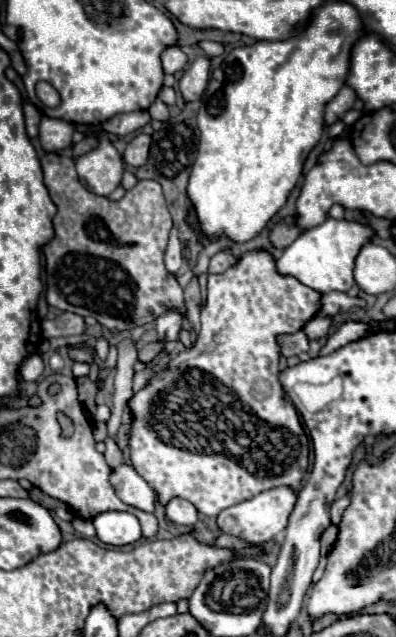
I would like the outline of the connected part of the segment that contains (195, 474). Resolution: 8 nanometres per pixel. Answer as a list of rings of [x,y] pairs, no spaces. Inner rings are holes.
[[[249,250],[241,258],[237,258],[237,262],[229,266],[223,274],[209,276],[209,296],[207,296],[207,302],[201,304],[201,332],[195,344],[189,350],[177,354],[163,372],[153,376],[149,384],[137,394],[133,394],[133,398],[129,400],[129,406],[133,410],[133,428],[131,428],[131,438],[129,438],[131,462],[135,470],[147,480],[147,484],[157,492],[157,498],[161,504],[167,504],[171,498],[183,498],[183,500],[189,500],[201,514],[217,516],[221,510],[235,506],[239,502],[251,500],[259,492],[275,488],[275,486],[289,486],[295,492],[299,490],[303,474],[307,472],[307,466],[309,466],[309,438],[299,422],[299,414],[295,406],[287,402],[283,386],[279,382],[281,346],[277,338],[281,334],[295,334],[303,330],[321,312],[321,298],[323,298],[321,292],[301,284],[297,278],[279,274],[275,268],[275,258],[269,250]]]

